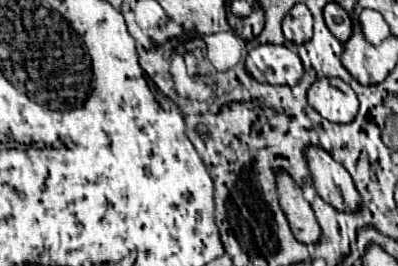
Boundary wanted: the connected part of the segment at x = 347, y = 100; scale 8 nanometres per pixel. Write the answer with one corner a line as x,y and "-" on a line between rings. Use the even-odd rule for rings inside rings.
319,78
307,92
309,104
329,122
351,122
357,116
359,100
341,78

